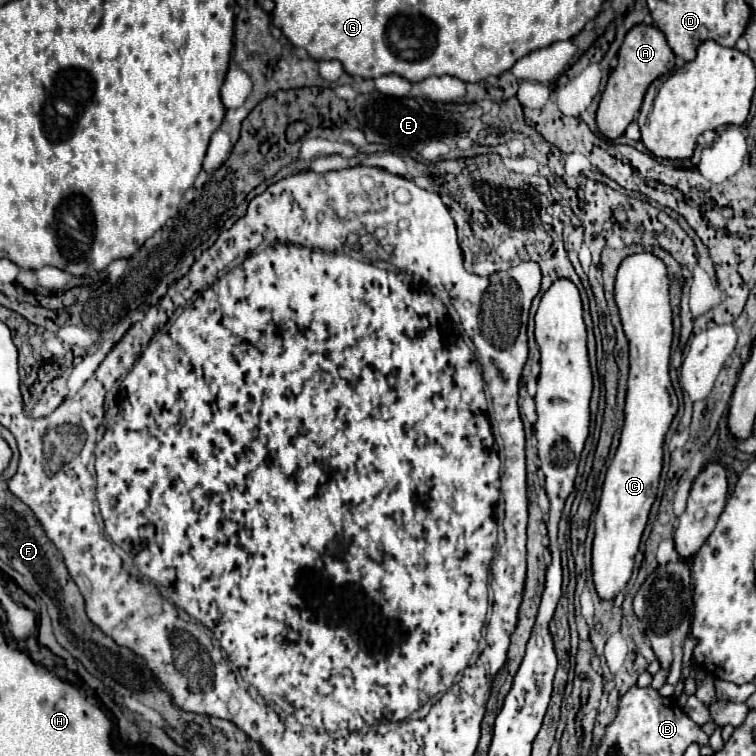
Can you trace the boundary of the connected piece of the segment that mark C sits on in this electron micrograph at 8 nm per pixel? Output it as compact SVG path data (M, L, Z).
M652 253L626 257L616 275L614 297L620 309L624 333L630 341L630 377L620 445L606 471L602 497L594 517L596 531L592 545L592 577L602 599L614 599L632 575L634 555L638 553L640 539L648 523L648 513L656 499L664 439L678 411L678 401L674 403L672 399L672 381L668 375L672 311L664 263Z

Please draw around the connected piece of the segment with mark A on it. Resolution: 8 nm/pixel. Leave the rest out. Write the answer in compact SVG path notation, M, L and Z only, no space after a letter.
M636 25L634 29L630 29L618 51L618 65L610 73L608 85L602 93L596 111L596 123L600 133L608 139L618 139L624 133L624 129L636 119L650 83L658 79L662 73L672 71L674 71L674 53L668 47L662 31L652 25Z

